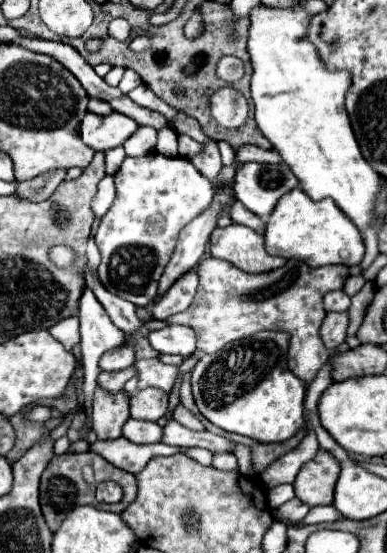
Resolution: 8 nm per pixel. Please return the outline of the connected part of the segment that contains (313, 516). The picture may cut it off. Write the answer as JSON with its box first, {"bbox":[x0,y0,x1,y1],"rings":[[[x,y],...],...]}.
{"bbox":[301,505,341,525],"rings":[[[321,505],[321,507],[311,507],[311,511],[307,513],[307,517],[301,521],[303,525],[309,523],[329,523],[329,521],[341,521],[341,513],[333,507],[333,505]]]}

